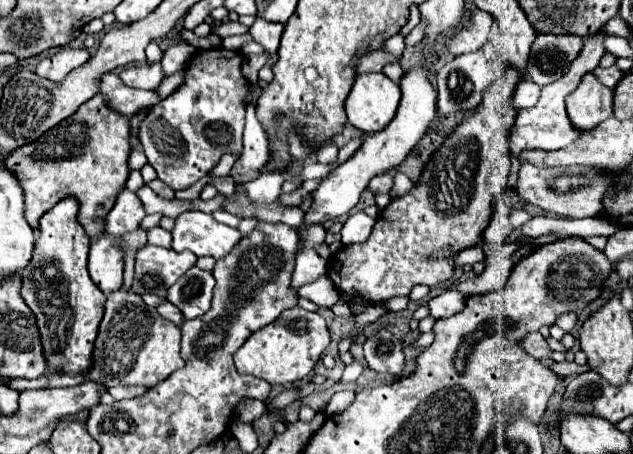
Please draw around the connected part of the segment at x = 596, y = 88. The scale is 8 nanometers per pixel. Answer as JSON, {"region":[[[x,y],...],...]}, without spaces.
{"region":[[[588,72],[578,88],[566,96],[566,112],[576,130],[590,132],[594,126],[612,116],[612,90],[602,86],[592,72]]]}

